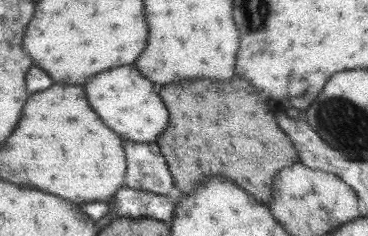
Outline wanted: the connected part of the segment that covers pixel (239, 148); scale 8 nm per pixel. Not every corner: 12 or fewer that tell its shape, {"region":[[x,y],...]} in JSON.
{"region":[[242,78],[162,86],[181,194],[216,174],[268,204],[299,162]]}

